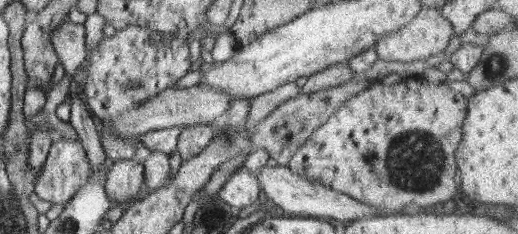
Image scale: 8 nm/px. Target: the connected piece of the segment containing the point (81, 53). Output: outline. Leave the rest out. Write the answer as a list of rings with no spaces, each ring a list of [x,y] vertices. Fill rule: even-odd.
[[[65,20],[59,29],[52,31],[51,43],[68,74],[74,74],[89,57],[86,39],[84,24],[74,24],[70,20]]]

